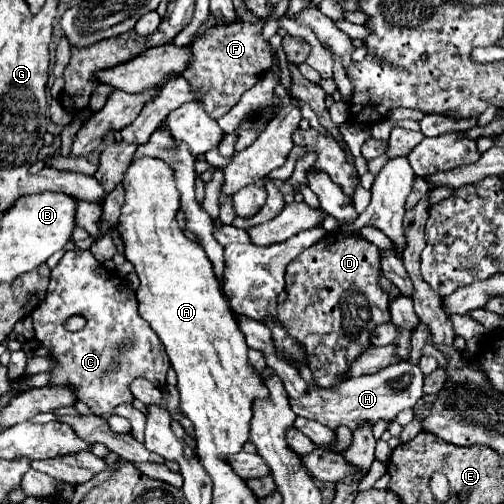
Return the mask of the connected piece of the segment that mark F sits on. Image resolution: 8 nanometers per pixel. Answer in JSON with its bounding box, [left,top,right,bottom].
[182,21,274,119]

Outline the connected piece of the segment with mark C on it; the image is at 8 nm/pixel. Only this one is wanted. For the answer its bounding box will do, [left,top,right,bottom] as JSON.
[30,249,170,417]

